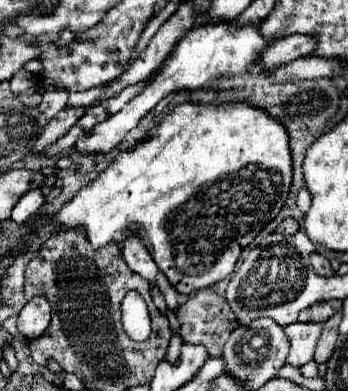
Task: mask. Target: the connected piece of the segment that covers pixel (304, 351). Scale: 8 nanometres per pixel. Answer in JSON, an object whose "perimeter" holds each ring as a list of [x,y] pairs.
{"perimeter":[[[295,322],[285,328],[287,336],[291,338],[291,352],[287,356],[287,364],[303,366],[309,360],[313,360],[313,352],[321,336],[321,328],[323,324],[305,324],[305,322]]]}

